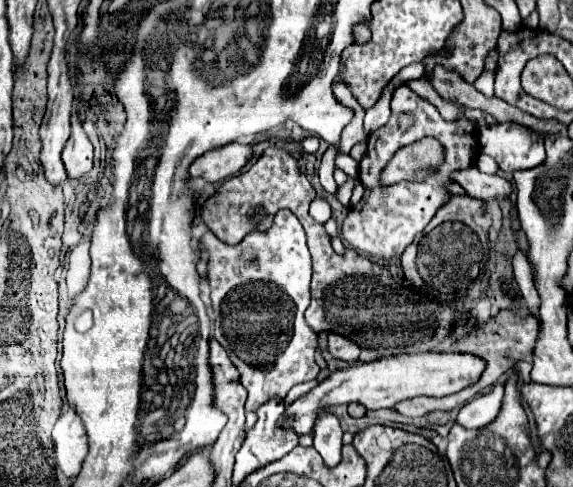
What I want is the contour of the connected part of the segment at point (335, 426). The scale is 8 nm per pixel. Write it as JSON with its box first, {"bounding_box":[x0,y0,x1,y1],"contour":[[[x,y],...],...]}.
{"bounding_box":[312,408,342,466],"contour":[[[320,408],[316,416],[316,424],[312,428],[314,448],[320,452],[328,466],[336,466],[340,462],[340,446],[342,446],[342,428],[340,420],[328,408]]]}

